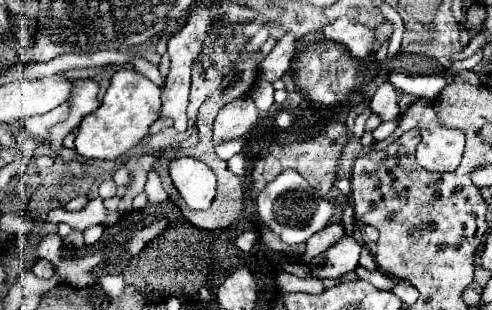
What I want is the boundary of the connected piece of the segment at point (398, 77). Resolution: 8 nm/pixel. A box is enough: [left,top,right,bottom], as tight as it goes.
[388,72,448,100]

